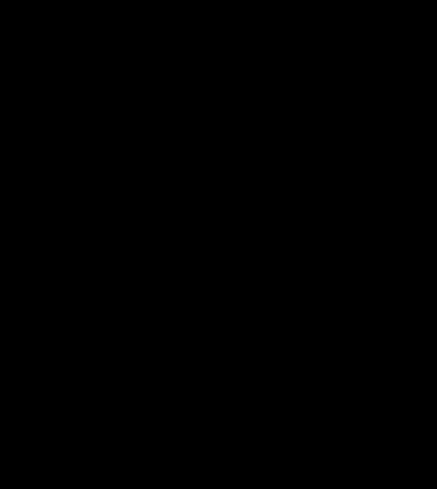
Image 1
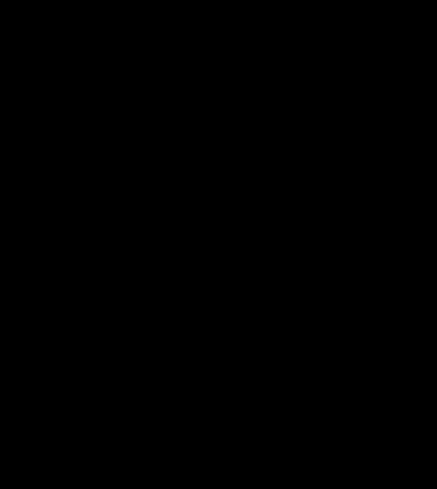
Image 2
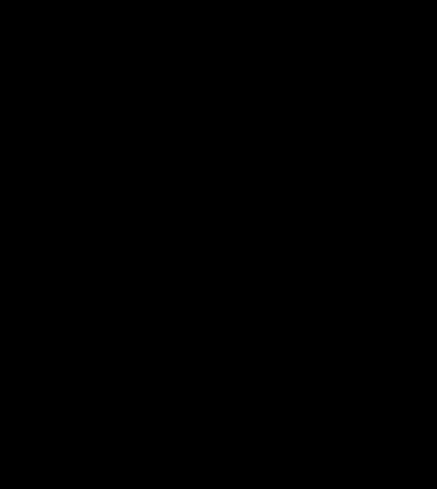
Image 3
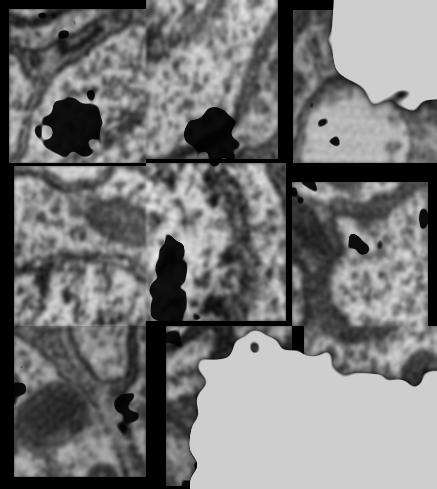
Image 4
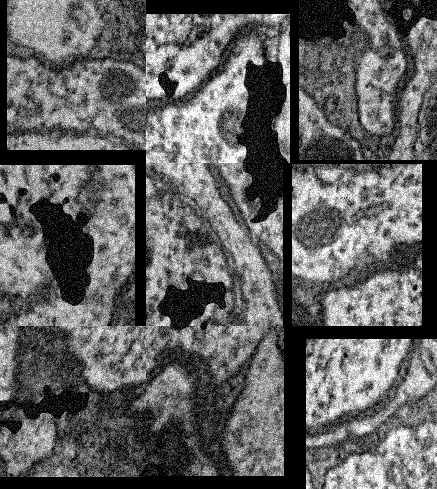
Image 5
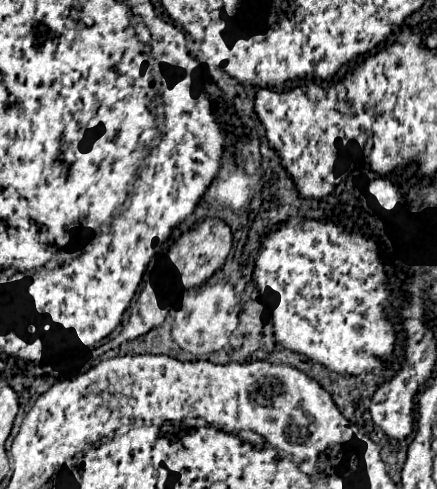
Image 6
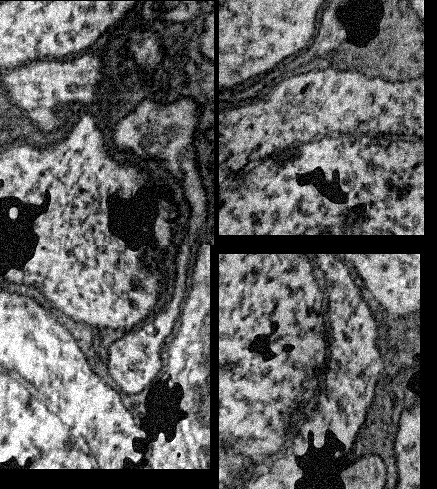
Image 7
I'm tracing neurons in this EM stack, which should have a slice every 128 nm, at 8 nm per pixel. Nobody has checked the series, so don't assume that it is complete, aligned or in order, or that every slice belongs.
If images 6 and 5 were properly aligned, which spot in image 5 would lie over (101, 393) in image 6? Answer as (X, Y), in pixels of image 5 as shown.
(395, 466)

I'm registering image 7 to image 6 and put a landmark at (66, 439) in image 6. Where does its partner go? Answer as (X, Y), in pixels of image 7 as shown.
(235, 154)

